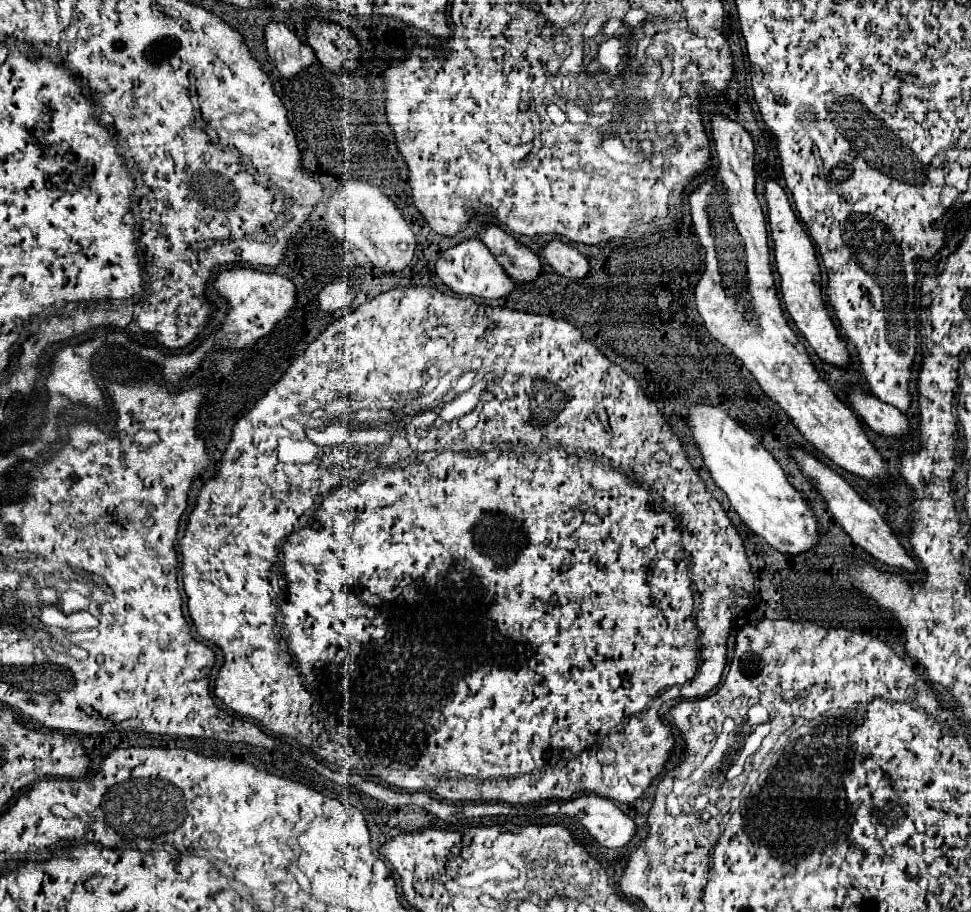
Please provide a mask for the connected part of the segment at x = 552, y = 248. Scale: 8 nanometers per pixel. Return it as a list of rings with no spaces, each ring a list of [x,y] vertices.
[[[552,240],[550,244],[546,244],[544,260],[558,274],[562,274],[566,278],[572,278],[572,280],[580,280],[580,278],[588,276],[588,272],[590,272],[588,260],[574,246],[570,246],[562,240]]]

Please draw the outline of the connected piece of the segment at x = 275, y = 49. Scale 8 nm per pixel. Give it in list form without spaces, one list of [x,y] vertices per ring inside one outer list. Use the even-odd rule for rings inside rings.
[[[270,22],[264,30],[268,56],[284,78],[292,78],[308,68],[316,56],[308,44],[302,44],[282,22]]]

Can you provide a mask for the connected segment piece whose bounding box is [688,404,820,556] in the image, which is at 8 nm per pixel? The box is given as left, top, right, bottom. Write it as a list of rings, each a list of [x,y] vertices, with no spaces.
[[[708,404],[690,406],[688,426],[694,432],[694,440],[700,448],[700,452],[702,452],[702,458],[704,458],[716,486],[726,492],[732,508],[738,512],[742,522],[754,534],[762,536],[774,550],[778,550],[782,554],[792,554],[792,556],[808,552],[820,542],[820,526],[818,526],[818,520],[816,520],[814,512],[810,510],[806,500],[790,486],[784,470],[772,458],[772,454],[768,450],[764,450],[764,446],[748,430],[744,430],[736,420],[732,420],[722,408],[714,408],[714,406],[708,406]]]

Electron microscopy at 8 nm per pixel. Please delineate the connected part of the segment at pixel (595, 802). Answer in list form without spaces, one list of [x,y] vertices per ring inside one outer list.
[[[582,794],[568,802],[550,802],[544,806],[544,814],[580,820],[592,838],[606,848],[626,846],[638,832],[636,824],[612,800],[600,796]]]

